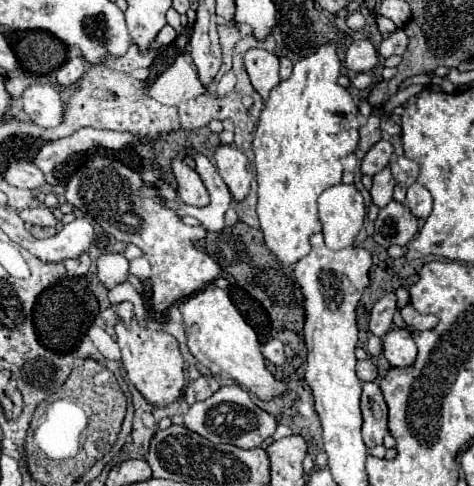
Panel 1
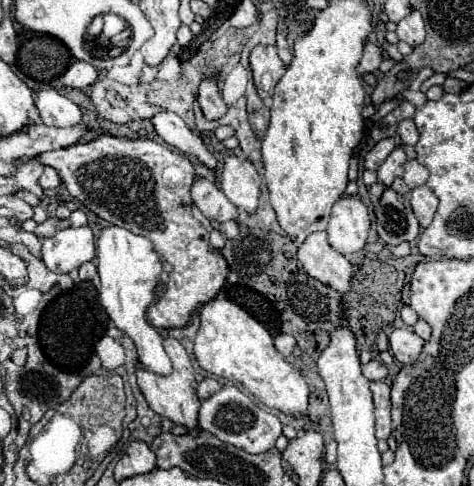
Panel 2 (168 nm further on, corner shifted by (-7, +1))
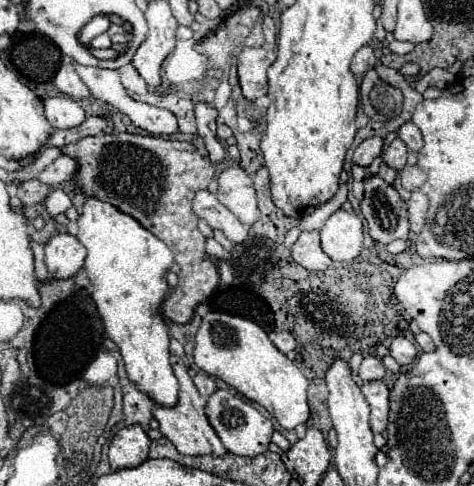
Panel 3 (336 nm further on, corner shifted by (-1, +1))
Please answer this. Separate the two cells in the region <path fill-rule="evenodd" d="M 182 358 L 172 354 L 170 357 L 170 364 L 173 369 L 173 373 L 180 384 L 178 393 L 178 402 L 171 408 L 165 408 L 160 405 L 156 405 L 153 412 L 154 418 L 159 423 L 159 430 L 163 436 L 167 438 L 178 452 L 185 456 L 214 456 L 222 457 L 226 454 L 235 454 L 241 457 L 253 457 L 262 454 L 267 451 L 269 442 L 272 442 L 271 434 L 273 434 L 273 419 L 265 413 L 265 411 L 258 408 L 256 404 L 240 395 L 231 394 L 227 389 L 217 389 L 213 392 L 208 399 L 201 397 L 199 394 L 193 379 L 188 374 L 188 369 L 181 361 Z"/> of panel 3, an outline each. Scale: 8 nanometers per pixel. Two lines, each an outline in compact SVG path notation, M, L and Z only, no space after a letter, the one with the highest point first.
M175 354L170 357L173 373L180 384L178 402L171 408L156 405L153 416L159 423L159 430L165 438L175 445L176 450L185 456L226 456L228 450L223 446L217 432L209 423L207 413L205 413L208 399L201 397L181 359Z
M217 389L209 396L205 413L228 453L241 457L253 457L268 450L269 442L272 442L271 434L274 433L273 419L252 401L238 394L231 394L227 389Z

